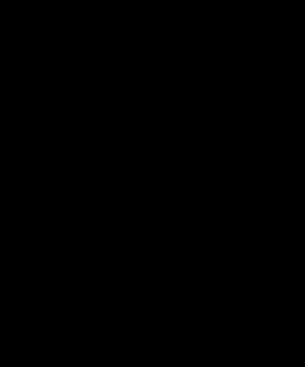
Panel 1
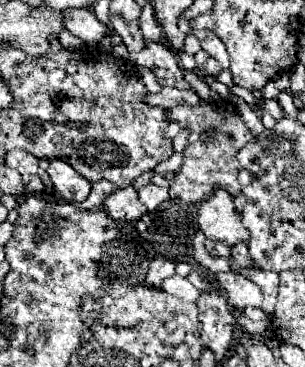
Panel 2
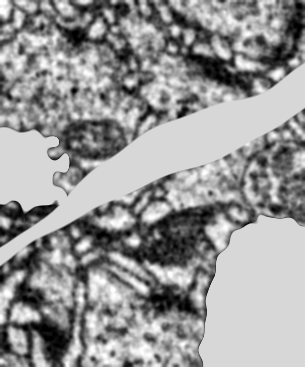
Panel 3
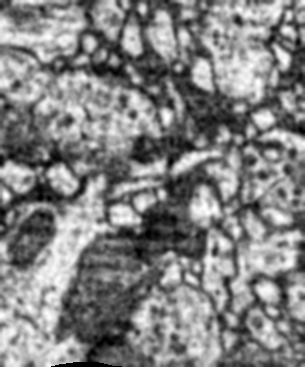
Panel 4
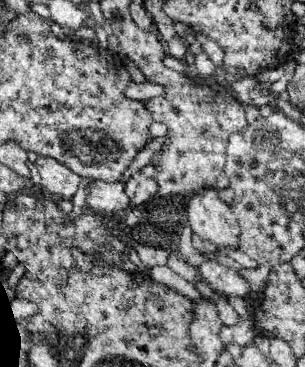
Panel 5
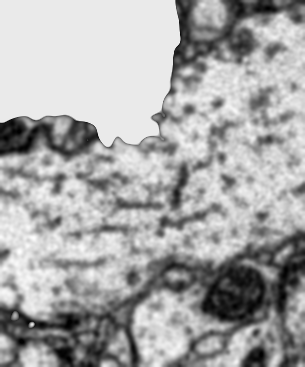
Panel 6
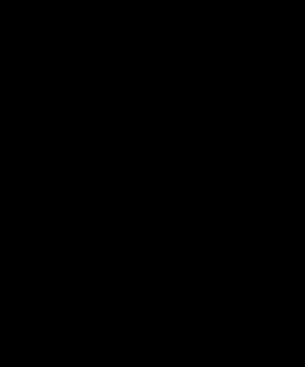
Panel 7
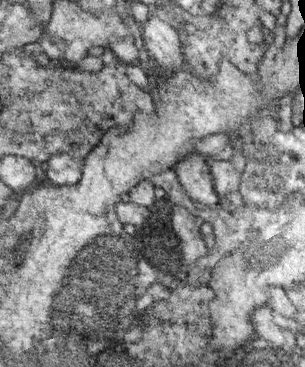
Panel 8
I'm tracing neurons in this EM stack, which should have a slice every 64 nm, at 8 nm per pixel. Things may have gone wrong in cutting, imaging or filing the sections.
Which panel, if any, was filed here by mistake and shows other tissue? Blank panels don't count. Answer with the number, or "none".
6

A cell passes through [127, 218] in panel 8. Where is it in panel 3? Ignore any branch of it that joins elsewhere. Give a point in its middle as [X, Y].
[119, 220]

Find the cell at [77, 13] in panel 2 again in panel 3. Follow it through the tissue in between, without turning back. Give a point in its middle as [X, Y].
[67, 10]

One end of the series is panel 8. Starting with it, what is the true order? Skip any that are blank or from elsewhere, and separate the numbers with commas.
8, 4, 2, 5, 3

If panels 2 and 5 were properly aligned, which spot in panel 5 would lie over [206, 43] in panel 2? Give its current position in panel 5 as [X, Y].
[195, 34]

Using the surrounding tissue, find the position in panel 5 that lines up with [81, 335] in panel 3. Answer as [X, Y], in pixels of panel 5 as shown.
[84, 326]

